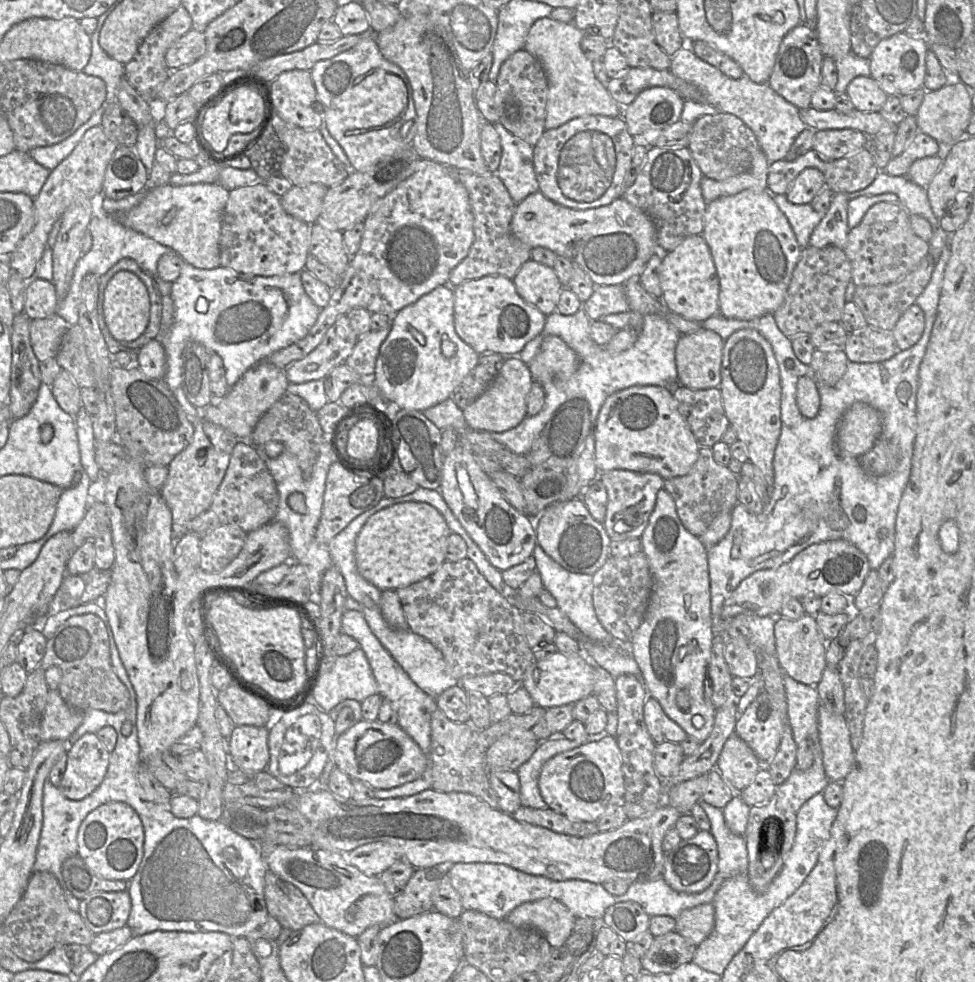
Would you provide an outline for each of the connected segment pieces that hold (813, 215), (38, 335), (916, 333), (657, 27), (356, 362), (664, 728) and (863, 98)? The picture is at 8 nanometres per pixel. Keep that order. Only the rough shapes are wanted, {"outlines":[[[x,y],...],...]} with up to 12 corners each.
{"outlines":[[[783,194],[773,199],[787,218],[799,246],[824,214],[811,204],[793,204]],[[55,313],[31,320],[39,362],[56,357],[68,323]],[[912,304],[892,330],[898,351],[912,347],[925,327]],[[655,11],[656,42],[670,57],[687,45],[676,12]],[[384,329],[359,337],[344,363],[362,378],[372,378]],[[648,697],[644,721],[656,744],[681,743],[687,733]],[[859,76],[846,94],[855,109],[877,112],[888,95],[871,76]]]}

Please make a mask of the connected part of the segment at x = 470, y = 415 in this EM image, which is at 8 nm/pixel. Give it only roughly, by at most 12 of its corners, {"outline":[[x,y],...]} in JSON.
{"outline":[[519,356],[463,411],[475,431],[500,433],[527,415],[531,372]]}

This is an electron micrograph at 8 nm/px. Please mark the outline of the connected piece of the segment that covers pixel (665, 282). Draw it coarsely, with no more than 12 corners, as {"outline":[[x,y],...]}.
{"outline":[[702,234],[662,252],[667,309],[719,313],[719,278]]}

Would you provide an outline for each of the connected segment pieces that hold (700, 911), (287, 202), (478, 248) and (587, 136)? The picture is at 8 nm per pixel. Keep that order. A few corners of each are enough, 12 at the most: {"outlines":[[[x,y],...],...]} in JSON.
{"outlines":[[[713,903],[683,910],[675,931],[700,945],[715,924]],[[293,186],[281,197],[287,214],[312,225],[327,190]],[[454,169],[474,239],[451,271],[456,287],[512,279],[532,249],[511,231],[517,203],[495,173]],[[585,115],[533,146],[539,191],[573,209],[622,197],[635,138]]]}

